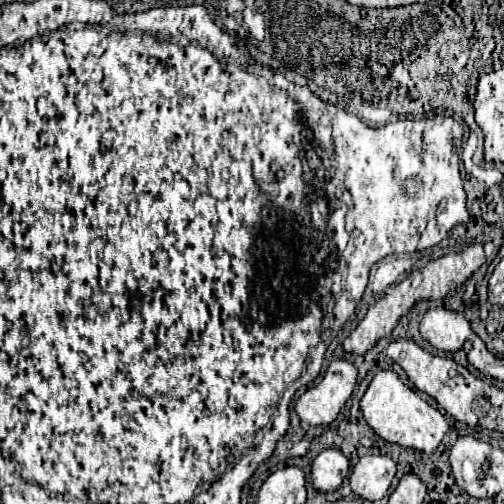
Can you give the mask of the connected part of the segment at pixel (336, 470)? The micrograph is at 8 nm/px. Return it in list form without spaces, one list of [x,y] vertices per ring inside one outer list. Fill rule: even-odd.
[[[329,448],[323,450],[311,464],[311,482],[317,492],[333,492],[341,486],[347,476],[349,460],[341,454],[341,450]]]

